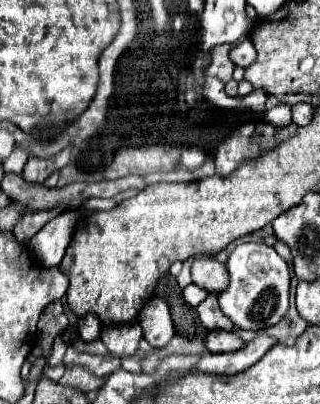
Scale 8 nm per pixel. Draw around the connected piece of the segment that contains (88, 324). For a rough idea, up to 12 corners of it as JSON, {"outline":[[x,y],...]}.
{"outline":[[94,314],[78,321],[86,344],[100,336],[101,322]]}

